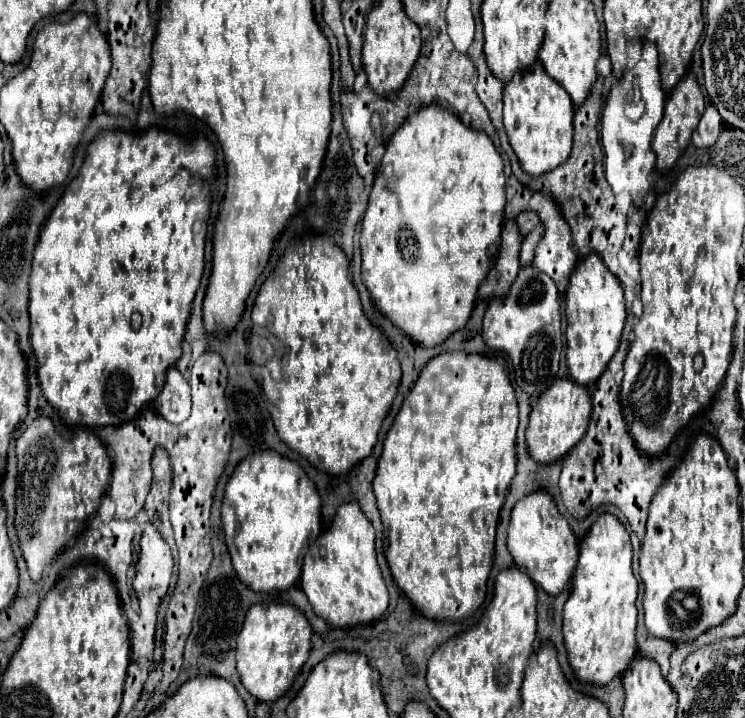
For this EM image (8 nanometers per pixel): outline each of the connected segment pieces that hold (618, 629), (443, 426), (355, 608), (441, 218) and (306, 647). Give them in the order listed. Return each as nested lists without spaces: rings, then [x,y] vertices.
[[[600,514],[600,518],[590,526],[588,534],[580,542],[578,566],[572,574],[570,598],[564,604],[564,644],[568,650],[570,666],[574,668],[578,680],[608,684],[614,676],[620,676],[630,660],[636,656],[636,594],[638,584],[632,574],[632,546],[626,528],[612,514]]]
[[[440,354],[440,356],[432,358],[432,360],[422,368],[420,378],[416,380],[416,384],[414,384],[412,390],[408,392],[408,396],[406,396],[406,400],[404,400],[404,404],[402,404],[402,408],[400,408],[400,412],[398,412],[398,416],[396,416],[392,428],[390,428],[388,434],[386,434],[386,440],[384,440],[384,456],[380,456],[380,460],[378,460],[376,478],[374,478],[374,482],[372,482],[372,488],[374,488],[374,494],[376,494],[376,506],[378,506],[378,512],[380,512],[380,520],[382,520],[384,528],[386,528],[386,532],[388,532],[386,560],[388,560],[388,566],[390,566],[392,576],[394,576],[396,584],[400,586],[400,590],[402,590],[402,592],[410,598],[410,602],[412,602],[424,616],[428,616],[428,618],[438,618],[438,620],[448,620],[448,622],[456,622],[456,620],[468,618],[470,614],[474,614],[474,612],[480,608],[480,604],[482,604],[484,598],[486,598],[486,580],[488,580],[488,574],[490,574],[490,568],[492,568],[492,552],[494,552],[494,536],[496,536],[496,526],[498,526],[498,512],[500,512],[500,508],[502,508],[502,504],[504,504],[508,486],[510,486],[510,482],[512,482],[512,478],[514,478],[514,472],[516,472],[516,430],[518,430],[518,424],[520,424],[520,420],[518,420],[516,392],[514,392],[514,388],[512,388],[512,384],[510,384],[508,364],[505,360],[504,363],[506,364],[498,364],[494,358],[488,358],[488,356],[484,356],[484,354]]]
[[[358,502],[342,504],[330,528],[312,542],[304,556],[300,588],[308,596],[314,612],[336,628],[368,624],[386,612],[388,588],[376,562],[374,528],[362,514]]]
[[[438,104],[424,106],[416,114],[408,116],[408,120],[396,130],[396,134],[386,144],[386,154],[382,158],[382,164],[380,164],[378,172],[376,172],[374,186],[372,186],[372,192],[370,192],[368,210],[366,210],[364,220],[362,220],[362,236],[360,236],[362,280],[364,280],[366,288],[372,294],[372,300],[374,300],[376,308],[382,314],[386,314],[394,322],[394,326],[398,326],[404,334],[408,334],[408,338],[412,338],[420,346],[438,346],[450,334],[454,334],[456,330],[460,330],[460,326],[464,326],[468,322],[468,316],[470,316],[474,300],[476,300],[478,284],[484,280],[484,276],[486,276],[486,272],[488,272],[488,268],[492,264],[492,258],[496,256],[498,246],[500,246],[500,232],[502,232],[502,220],[504,220],[504,202],[506,202],[504,182],[506,182],[504,164],[502,164],[502,158],[496,152],[492,140],[484,132],[464,126],[458,116],[454,116],[452,112],[444,110]]]
[[[256,604],[248,610],[248,618],[240,630],[236,646],[236,668],[244,688],[258,700],[276,700],[292,684],[312,648],[312,626],[304,612],[292,604]]]

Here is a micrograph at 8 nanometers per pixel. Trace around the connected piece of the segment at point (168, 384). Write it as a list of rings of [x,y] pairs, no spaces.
[[[174,366],[166,370],[164,388],[154,400],[154,408],[162,414],[168,422],[180,424],[190,416],[190,382],[180,374]]]

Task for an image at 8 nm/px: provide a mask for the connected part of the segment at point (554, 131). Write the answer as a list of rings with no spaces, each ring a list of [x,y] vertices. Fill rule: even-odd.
[[[539,61],[528,70],[516,72],[504,84],[504,128],[524,172],[540,176],[568,158],[572,148],[572,112],[574,104],[568,92],[544,72]]]

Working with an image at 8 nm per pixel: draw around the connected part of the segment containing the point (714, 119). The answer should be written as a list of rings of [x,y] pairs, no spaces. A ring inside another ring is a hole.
[[[706,106],[706,112],[698,124],[698,128],[692,134],[692,144],[698,148],[708,148],[716,142],[720,130],[724,128],[724,120],[720,118],[716,106]]]

